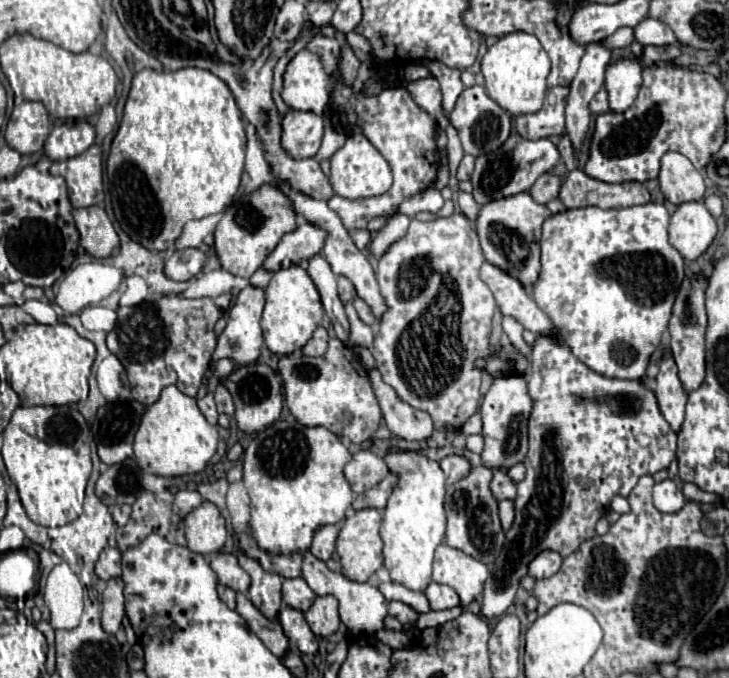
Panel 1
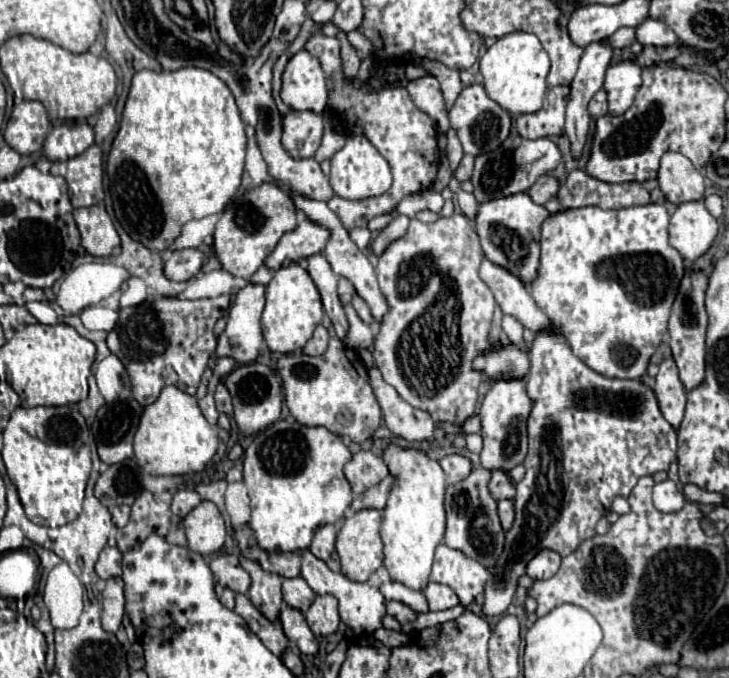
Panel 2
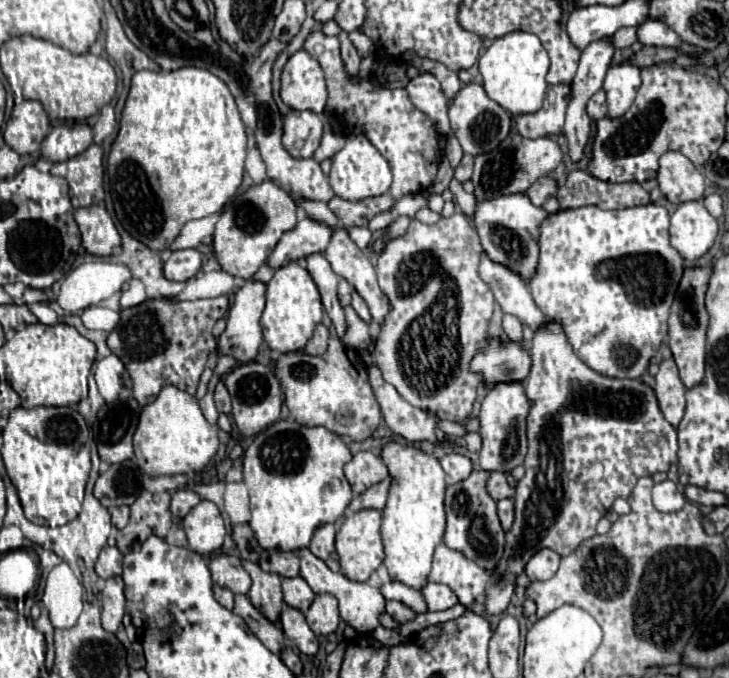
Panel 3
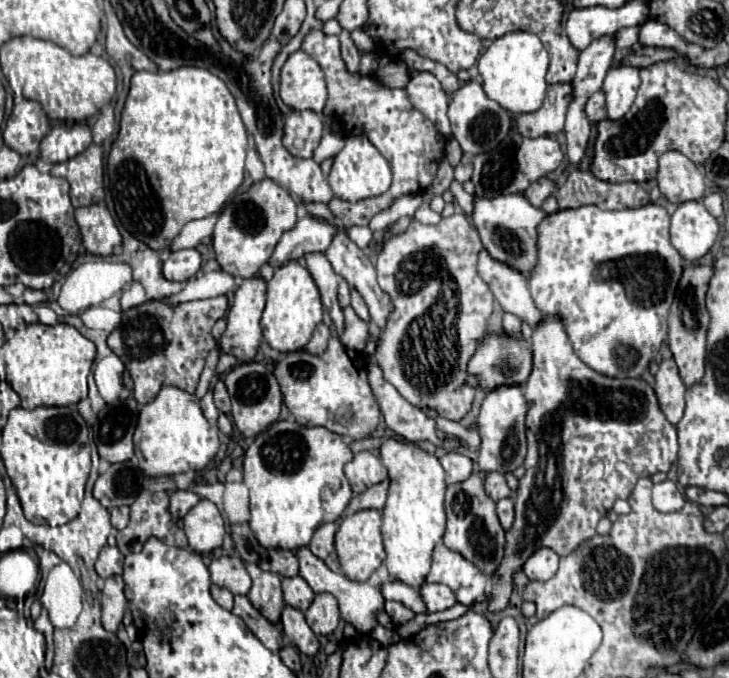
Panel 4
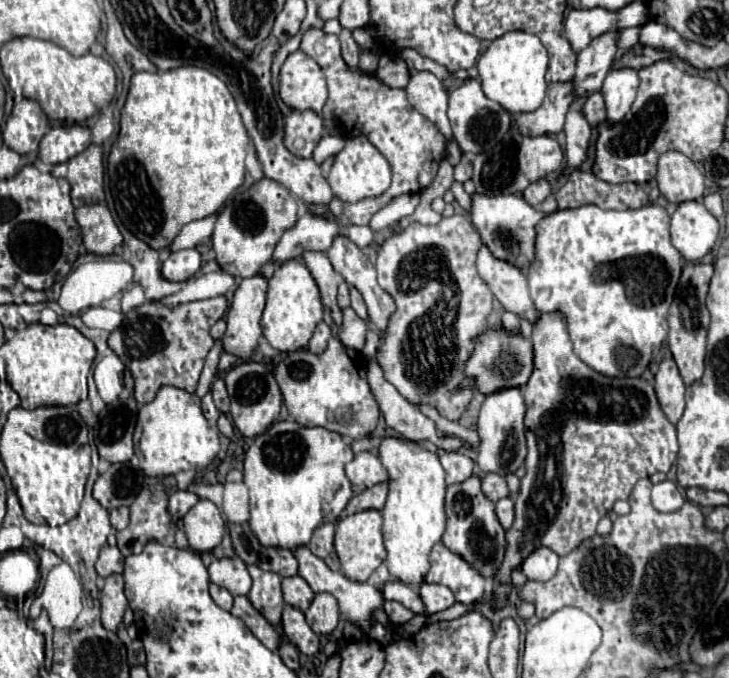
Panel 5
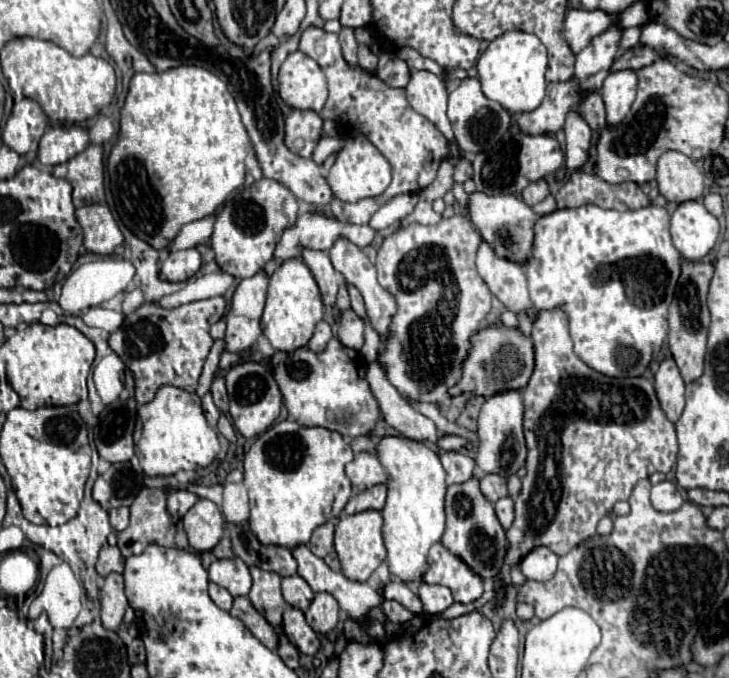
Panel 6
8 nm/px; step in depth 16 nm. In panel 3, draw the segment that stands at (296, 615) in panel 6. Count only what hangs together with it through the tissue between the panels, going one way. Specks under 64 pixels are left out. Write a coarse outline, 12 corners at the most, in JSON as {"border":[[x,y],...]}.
{"border":[[284,606],[282,630],[302,654],[316,654],[318,640],[296,608]]}

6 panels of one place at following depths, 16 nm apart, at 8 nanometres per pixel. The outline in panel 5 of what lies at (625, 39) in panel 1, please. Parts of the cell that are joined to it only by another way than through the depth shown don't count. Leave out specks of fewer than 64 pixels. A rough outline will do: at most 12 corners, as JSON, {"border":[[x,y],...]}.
{"border":[[638,28],[618,32],[618,48],[632,48],[638,39]]}

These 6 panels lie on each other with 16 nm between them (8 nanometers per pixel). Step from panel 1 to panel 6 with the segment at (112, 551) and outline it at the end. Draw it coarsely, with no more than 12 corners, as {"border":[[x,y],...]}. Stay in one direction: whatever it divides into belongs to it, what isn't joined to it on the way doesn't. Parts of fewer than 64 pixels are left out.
{"border":[[104,546],[96,572],[108,576],[124,570],[118,546]]}

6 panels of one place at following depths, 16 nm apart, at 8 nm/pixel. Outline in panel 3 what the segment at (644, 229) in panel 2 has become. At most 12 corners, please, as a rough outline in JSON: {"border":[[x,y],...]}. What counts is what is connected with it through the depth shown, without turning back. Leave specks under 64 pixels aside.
{"border":[[660,204],[540,224],[536,306],[640,378],[684,260]]}

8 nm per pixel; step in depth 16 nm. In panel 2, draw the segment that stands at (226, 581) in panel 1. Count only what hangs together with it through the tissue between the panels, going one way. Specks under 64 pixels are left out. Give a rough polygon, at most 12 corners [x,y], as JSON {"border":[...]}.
{"border":[[216,554],[210,568],[218,584],[246,594],[248,572],[234,554]]}

